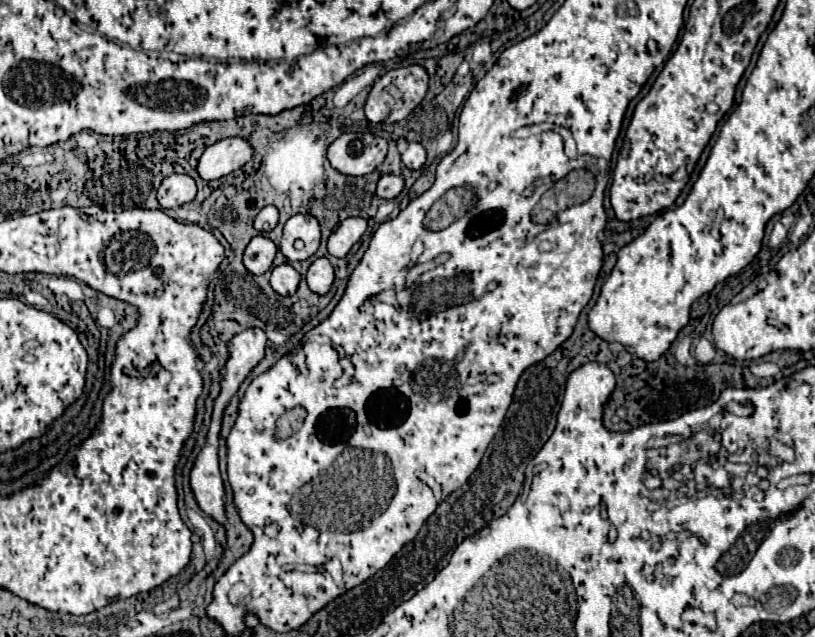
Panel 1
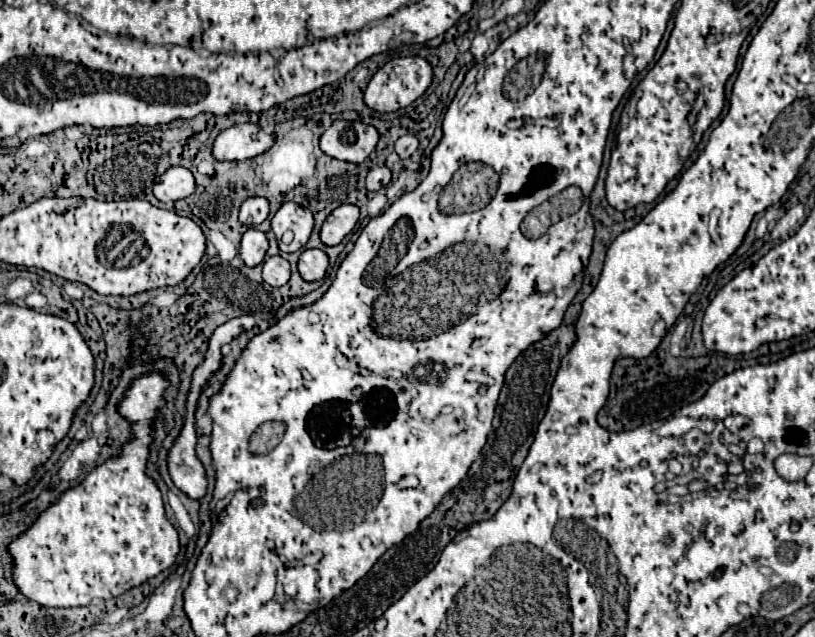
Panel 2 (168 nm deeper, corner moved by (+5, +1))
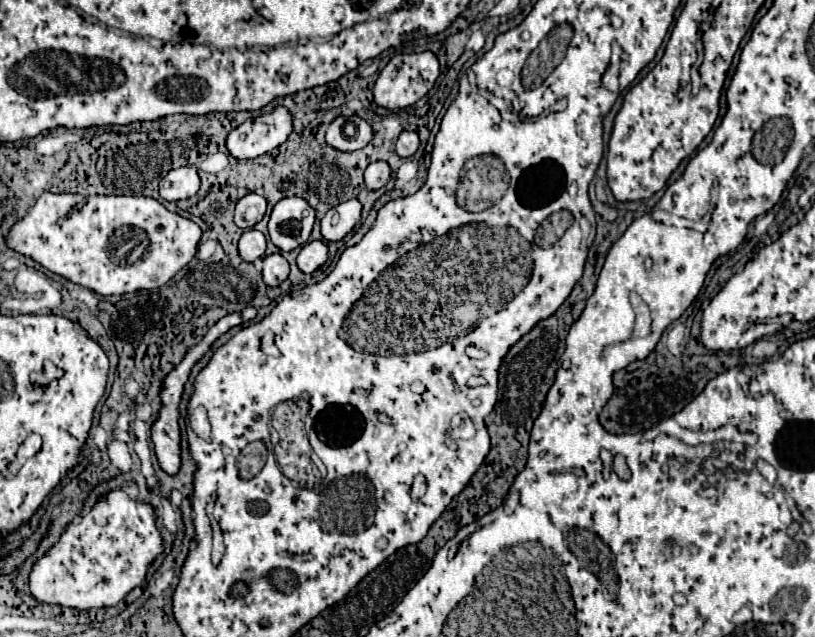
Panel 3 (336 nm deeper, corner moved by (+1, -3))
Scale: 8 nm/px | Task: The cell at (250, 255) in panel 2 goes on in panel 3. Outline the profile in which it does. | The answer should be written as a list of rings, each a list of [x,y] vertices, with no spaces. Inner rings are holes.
[[[245,230],[239,238],[239,254],[247,262],[257,262],[265,254],[265,236],[259,230]]]

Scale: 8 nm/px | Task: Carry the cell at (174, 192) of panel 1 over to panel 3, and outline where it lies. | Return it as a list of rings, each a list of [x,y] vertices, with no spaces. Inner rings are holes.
[[[181,166],[171,170],[167,174],[167,180],[171,182],[171,188],[161,188],[159,194],[169,202],[191,198],[199,190],[199,176],[193,166]]]

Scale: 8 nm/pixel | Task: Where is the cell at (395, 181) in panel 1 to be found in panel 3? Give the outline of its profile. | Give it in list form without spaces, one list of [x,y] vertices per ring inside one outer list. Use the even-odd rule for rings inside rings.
[[[377,160],[377,162],[371,162],[365,170],[365,186],[369,190],[379,190],[383,188],[391,178],[391,168],[387,162],[383,160]]]

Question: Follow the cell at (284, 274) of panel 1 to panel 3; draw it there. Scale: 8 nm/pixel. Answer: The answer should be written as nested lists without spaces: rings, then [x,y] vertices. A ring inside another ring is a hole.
[[[271,254],[263,258],[263,280],[267,286],[279,286],[289,276],[289,264],[281,254]]]

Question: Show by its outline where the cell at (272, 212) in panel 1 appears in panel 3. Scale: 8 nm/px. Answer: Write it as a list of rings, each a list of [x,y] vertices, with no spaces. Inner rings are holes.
[[[249,192],[235,206],[235,224],[243,230],[249,230],[263,218],[265,210],[267,210],[267,200],[255,192]]]

